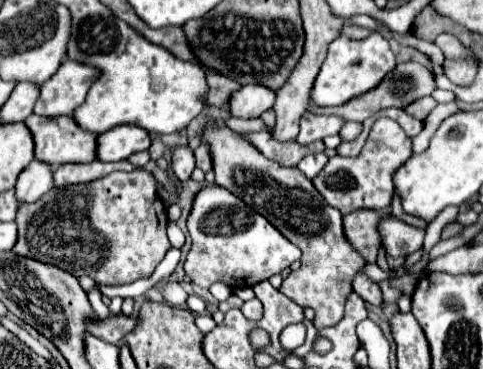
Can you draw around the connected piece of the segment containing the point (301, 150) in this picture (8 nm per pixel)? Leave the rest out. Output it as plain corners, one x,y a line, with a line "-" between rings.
267,131
261,133
243,133
243,139
249,141
257,151
261,151
267,159
281,163
283,167
295,167
307,153
323,151
323,141
315,141
311,145
301,145
297,141
277,141

